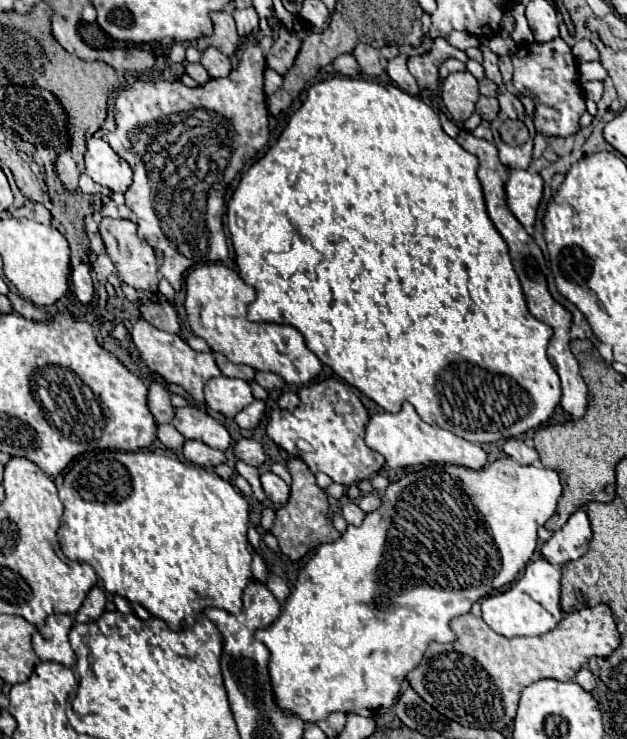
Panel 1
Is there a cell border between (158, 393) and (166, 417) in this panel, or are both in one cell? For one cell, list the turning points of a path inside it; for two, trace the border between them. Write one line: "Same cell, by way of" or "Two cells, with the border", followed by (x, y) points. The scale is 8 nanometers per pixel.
Same cell, by way of (168, 415)

